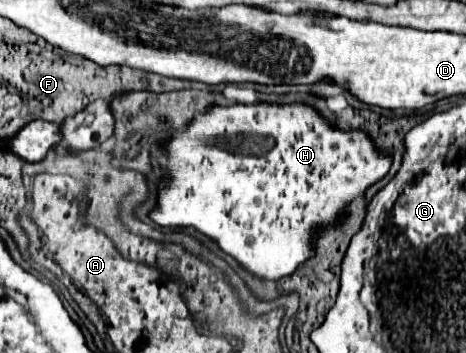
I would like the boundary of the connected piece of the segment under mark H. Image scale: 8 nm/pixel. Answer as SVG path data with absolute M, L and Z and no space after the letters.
M255 103L255 105L231 105L231 107L209 107L203 115L199 115L199 117L195 117L195 123L191 123L189 125L189 129L187 131L181 131L181 133L177 133L177 137L179 137L179 145L175 147L175 149L151 149L153 145L149 145L149 153L151 161L155 163L159 163L159 166L163 170L162 181L158 185L158 198L156 207L149 213L149 217L152 221L155 221L155 224L162 227L195 227L197 231L201 231L203 235L207 235L207 237L211 237L211 239L215 239L217 243L219 243L219 247L225 251L225 253L229 253L229 255L233 255L247 271L251 271L251 273L255 273L257 277L261 277L261 279L281 279L281 277L285 277L285 275L291 275L295 269L297 269L297 265L301 265L305 259L309 259L309 257L313 257L313 241L319 237L319 233L327 227L327 225L333 225L335 223L335 217L337 215L341 215L343 213L343 209L347 209L349 207L349 203L359 195L359 193L363 193L369 185L373 185L373 183L377 183L379 179L383 179L385 175L387 175L387 171L389 171L389 167L391 167L391 157L385 157L385 155L381 155L377 149L375 149L375 145L373 145L373 141L369 139L369 135L367 133L363 133L363 131L339 131L339 129L335 129L335 127L331 127L313 107L309 107L309 105L265 105L265 103Z

